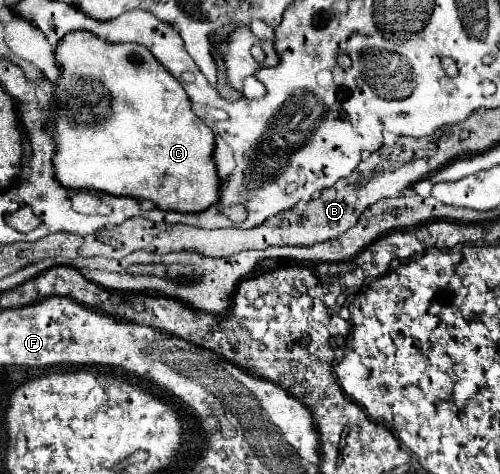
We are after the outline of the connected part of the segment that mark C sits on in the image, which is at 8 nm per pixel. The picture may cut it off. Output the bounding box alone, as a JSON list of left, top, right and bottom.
[46,30,218,212]

